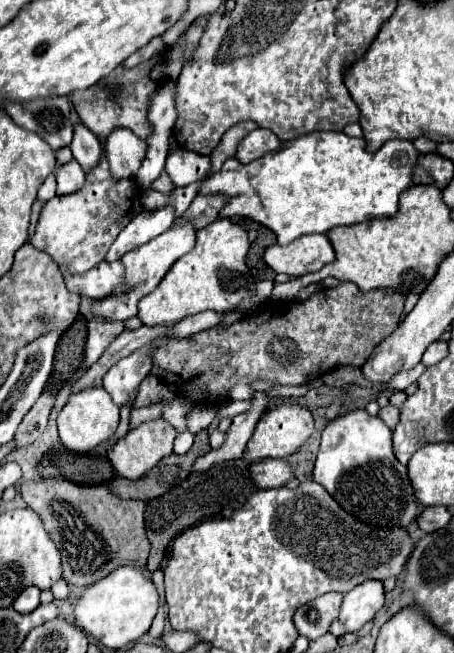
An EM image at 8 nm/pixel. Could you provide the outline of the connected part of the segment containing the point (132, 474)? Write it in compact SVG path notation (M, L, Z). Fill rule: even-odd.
M155 420L155 422L143 422L137 428L129 430L109 452L109 460L113 464L113 468L117 470L119 476L129 478L129 480L137 480L143 478L147 472L151 472L157 462L165 456L169 456L173 452L173 440L175 440L177 430L167 422L167 420Z

